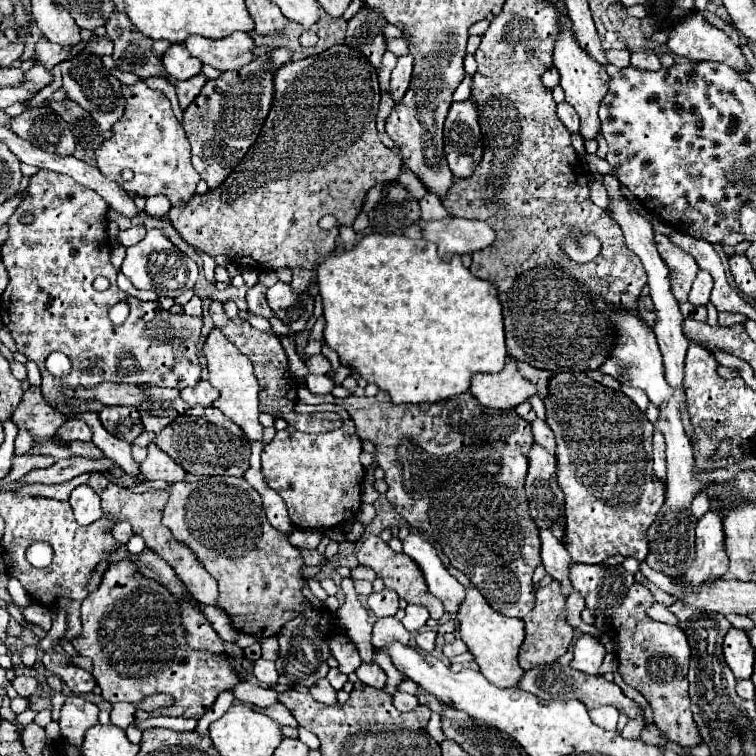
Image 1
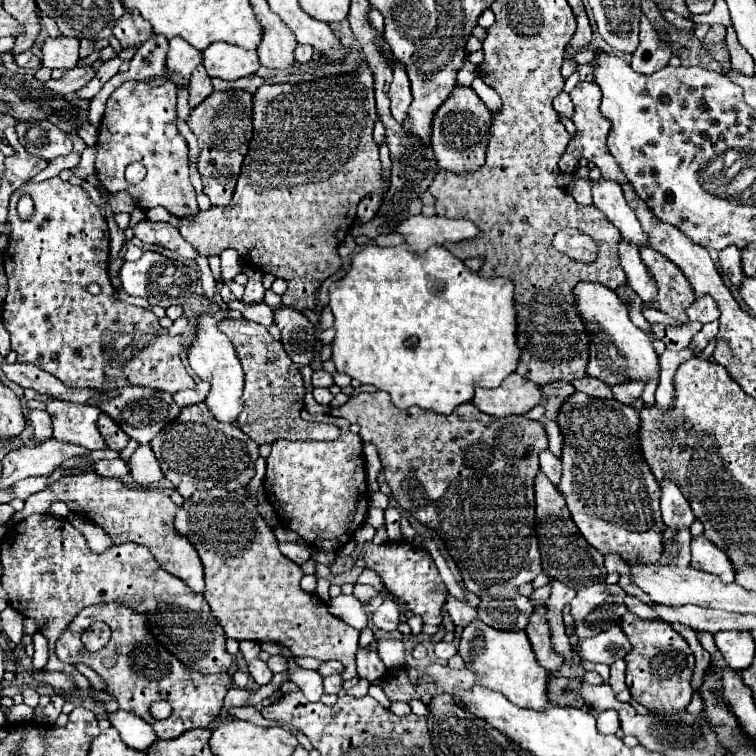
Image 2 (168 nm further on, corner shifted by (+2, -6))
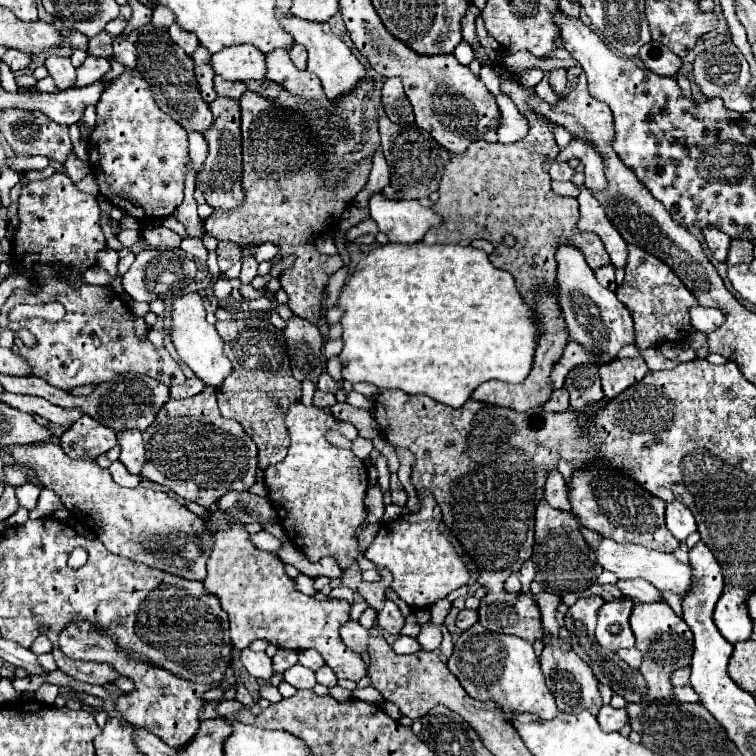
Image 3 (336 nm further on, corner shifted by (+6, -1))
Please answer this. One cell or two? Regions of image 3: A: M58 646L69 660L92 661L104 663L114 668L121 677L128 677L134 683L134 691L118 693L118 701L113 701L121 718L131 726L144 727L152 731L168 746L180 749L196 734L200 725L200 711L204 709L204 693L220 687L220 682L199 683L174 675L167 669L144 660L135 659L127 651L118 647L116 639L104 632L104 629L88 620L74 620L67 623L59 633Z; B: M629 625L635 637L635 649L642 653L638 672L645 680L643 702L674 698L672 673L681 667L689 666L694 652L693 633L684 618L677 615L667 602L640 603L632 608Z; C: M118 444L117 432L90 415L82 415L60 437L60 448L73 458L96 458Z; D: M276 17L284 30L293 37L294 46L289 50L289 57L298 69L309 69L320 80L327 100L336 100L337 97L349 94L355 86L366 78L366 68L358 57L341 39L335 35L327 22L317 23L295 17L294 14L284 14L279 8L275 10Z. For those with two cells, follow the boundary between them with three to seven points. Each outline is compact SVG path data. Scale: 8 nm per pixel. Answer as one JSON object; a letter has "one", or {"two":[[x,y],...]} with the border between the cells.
{"A":"one","B":"one","C":"one","D":{"two":[[295,44],[300,43],[305,48],[307,67]]}}

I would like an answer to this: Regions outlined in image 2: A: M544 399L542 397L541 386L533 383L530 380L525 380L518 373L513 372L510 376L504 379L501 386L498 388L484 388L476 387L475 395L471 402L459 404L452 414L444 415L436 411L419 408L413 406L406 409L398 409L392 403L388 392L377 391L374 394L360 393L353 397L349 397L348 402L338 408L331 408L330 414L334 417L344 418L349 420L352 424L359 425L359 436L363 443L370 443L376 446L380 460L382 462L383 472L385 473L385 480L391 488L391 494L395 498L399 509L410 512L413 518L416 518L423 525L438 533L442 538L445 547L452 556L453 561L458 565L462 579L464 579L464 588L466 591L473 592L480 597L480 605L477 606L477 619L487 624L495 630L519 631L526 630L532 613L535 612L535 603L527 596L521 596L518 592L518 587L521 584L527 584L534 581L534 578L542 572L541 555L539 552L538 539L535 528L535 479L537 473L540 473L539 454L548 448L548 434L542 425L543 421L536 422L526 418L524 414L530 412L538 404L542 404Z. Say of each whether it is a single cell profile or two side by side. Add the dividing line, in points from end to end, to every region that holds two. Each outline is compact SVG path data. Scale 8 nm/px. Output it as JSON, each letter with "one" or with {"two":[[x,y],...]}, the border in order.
{"A":{"two":[[470,402],[480,410],[497,417],[513,414],[523,415]]}}

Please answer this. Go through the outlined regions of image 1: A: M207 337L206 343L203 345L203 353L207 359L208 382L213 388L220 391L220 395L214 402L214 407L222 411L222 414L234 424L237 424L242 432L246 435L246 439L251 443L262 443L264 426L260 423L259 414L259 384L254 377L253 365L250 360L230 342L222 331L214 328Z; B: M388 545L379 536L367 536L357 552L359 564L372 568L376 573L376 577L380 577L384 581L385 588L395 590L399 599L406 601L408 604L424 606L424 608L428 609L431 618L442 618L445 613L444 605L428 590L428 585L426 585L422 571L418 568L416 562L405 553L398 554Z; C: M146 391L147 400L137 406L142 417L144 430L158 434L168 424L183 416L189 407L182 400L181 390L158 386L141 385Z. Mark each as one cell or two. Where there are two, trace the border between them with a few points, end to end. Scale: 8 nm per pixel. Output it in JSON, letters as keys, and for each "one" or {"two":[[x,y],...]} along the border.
{"A":"one","B":"one","C":"one"}

